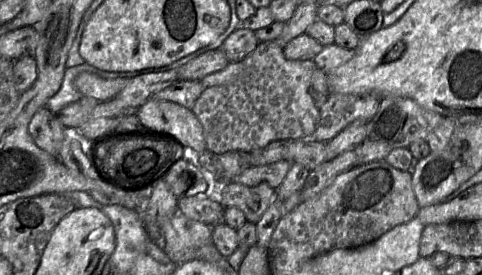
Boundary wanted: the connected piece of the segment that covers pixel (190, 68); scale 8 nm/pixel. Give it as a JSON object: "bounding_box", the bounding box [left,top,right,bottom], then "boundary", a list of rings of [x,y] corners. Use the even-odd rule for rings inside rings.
{"bounding_box":[176,49,230,81],"boundary":[[[221,49],[209,50],[188,63],[176,67],[179,81],[201,80],[223,70],[230,62]]]}

